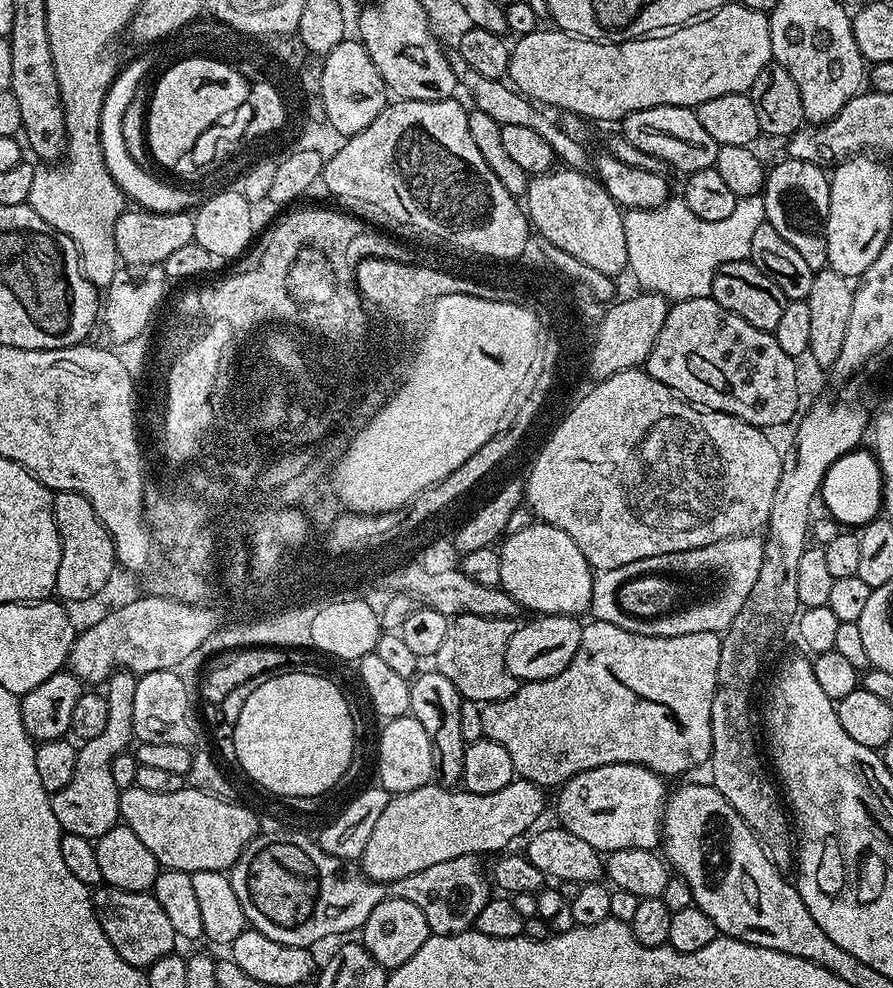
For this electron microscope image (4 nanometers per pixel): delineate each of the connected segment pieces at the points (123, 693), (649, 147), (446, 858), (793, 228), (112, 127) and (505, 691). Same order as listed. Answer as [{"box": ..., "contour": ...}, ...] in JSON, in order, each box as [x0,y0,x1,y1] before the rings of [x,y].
[{"box":[51,670,137,841],"contour":[[[123,670],[112,673],[103,689],[106,698],[106,727],[98,738],[83,741],[76,749],[74,778],[66,782],[62,790],[51,793],[54,818],[58,818],[61,829],[70,834],[82,834],[82,838],[97,841],[102,834],[117,827],[120,820],[120,793],[122,789],[114,786],[114,777],[110,775],[110,762],[120,752],[129,751],[133,743],[134,726],[134,686],[137,677]]]},{"box":[622,106,720,174],"contour":[[[654,106],[646,110],[631,112],[622,121],[622,134],[633,146],[638,146],[646,154],[650,154],[665,162],[681,174],[697,172],[715,165],[720,145],[710,138],[710,133],[698,122],[695,111],[682,106]]]},{"box":[359,778,545,886],"contour":[[[513,778],[494,794],[474,794],[429,782],[418,790],[393,795],[378,817],[370,842],[366,842],[359,867],[368,879],[391,886],[398,878],[406,878],[406,874],[418,874],[418,870],[450,862],[450,858],[480,852],[503,853],[507,844],[523,837],[543,814],[544,796],[545,789],[540,785],[519,778]]]},{"box":[764,159,830,273],"contour":[[[781,159],[781,164],[776,164],[767,169],[764,177],[764,219],[794,250],[798,250],[799,256],[805,260],[806,266],[810,266],[812,273],[823,272],[828,267],[828,251],[826,250],[826,234],[824,222],[829,219],[828,207],[830,206],[830,176],[819,164],[802,162],[801,160]]]},{"box":[99,60,200,212],"contour":[[[134,60],[128,63],[120,73],[113,77],[112,84],[108,88],[106,98],[103,100],[102,117],[99,119],[99,141],[102,142],[103,158],[106,161],[107,170],[114,178],[115,184],[123,190],[125,197],[134,200],[141,209],[149,212],[182,212],[193,209],[200,198],[190,190],[170,186],[154,175],[149,169],[140,167],[130,157],[126,147],[126,141],[122,131],[124,115],[134,96],[141,91],[142,80],[149,74],[152,64],[148,60]]]},{"box":[434,616,518,705],"contour":[[[457,616],[449,623],[446,638],[438,646],[434,657],[435,671],[442,673],[454,684],[454,689],[465,701],[475,701],[478,705],[493,704],[495,700],[510,698],[518,687],[517,681],[508,673],[506,666],[506,646],[518,627],[515,619],[482,618],[481,616]]]}]

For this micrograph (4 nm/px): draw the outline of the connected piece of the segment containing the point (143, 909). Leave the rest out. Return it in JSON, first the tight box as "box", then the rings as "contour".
{"box":[91,886,178,970],"contour":[[[100,886],[91,893],[92,908],[96,911],[98,922],[114,950],[130,966],[146,970],[158,958],[173,955],[178,937],[174,926],[166,918],[162,906],[158,906],[158,898],[151,891],[135,892],[134,890],[118,890]]]}

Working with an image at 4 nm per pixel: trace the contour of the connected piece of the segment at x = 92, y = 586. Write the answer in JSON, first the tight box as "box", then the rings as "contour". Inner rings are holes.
{"box":[52,493,118,602],"contour":[[[55,493],[52,509],[62,546],[62,562],[58,562],[55,595],[64,602],[93,597],[109,581],[110,572],[118,565],[114,542],[98,514],[94,514],[94,506],[82,493]]]}

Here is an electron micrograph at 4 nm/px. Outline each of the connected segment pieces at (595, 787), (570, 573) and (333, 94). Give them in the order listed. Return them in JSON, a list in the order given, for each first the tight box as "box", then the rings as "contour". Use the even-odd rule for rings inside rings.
[{"box":[555,764,665,854],"contour":[[[611,764],[582,770],[559,785],[555,793],[559,827],[578,834],[578,838],[590,842],[601,854],[627,848],[655,849],[662,840],[664,784],[665,777],[640,764]]]},{"box":[499,522,594,616],"contour":[[[531,522],[525,528],[509,531],[499,545],[500,582],[521,609],[542,616],[574,616],[587,613],[592,605],[594,569],[586,562],[582,550],[562,530],[547,522]]]},{"box":[321,38,390,138],"contour":[[[346,38],[323,57],[321,100],[330,125],[345,138],[366,130],[366,126],[370,126],[370,122],[382,114],[384,105],[389,103],[390,96],[384,87],[382,74],[378,74],[378,66],[374,66],[370,54],[359,39]]]}]

